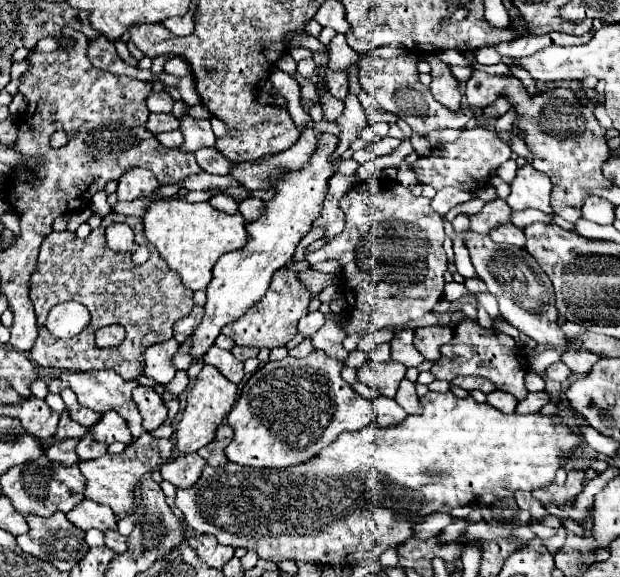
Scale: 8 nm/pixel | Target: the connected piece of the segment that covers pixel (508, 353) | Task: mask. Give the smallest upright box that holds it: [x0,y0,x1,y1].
[430,317,528,401]

